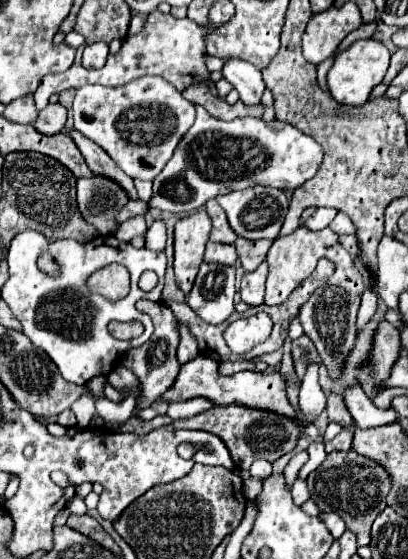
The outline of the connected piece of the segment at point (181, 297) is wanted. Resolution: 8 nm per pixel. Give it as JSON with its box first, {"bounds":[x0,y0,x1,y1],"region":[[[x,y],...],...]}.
{"bounds":[163,264,185,302],"region":[[[171,264],[167,266],[165,288],[163,288],[163,302],[169,302],[169,300],[185,302],[185,294],[183,294],[183,292],[177,288],[177,284],[175,284],[175,278],[173,278],[173,266],[171,266]]]}

